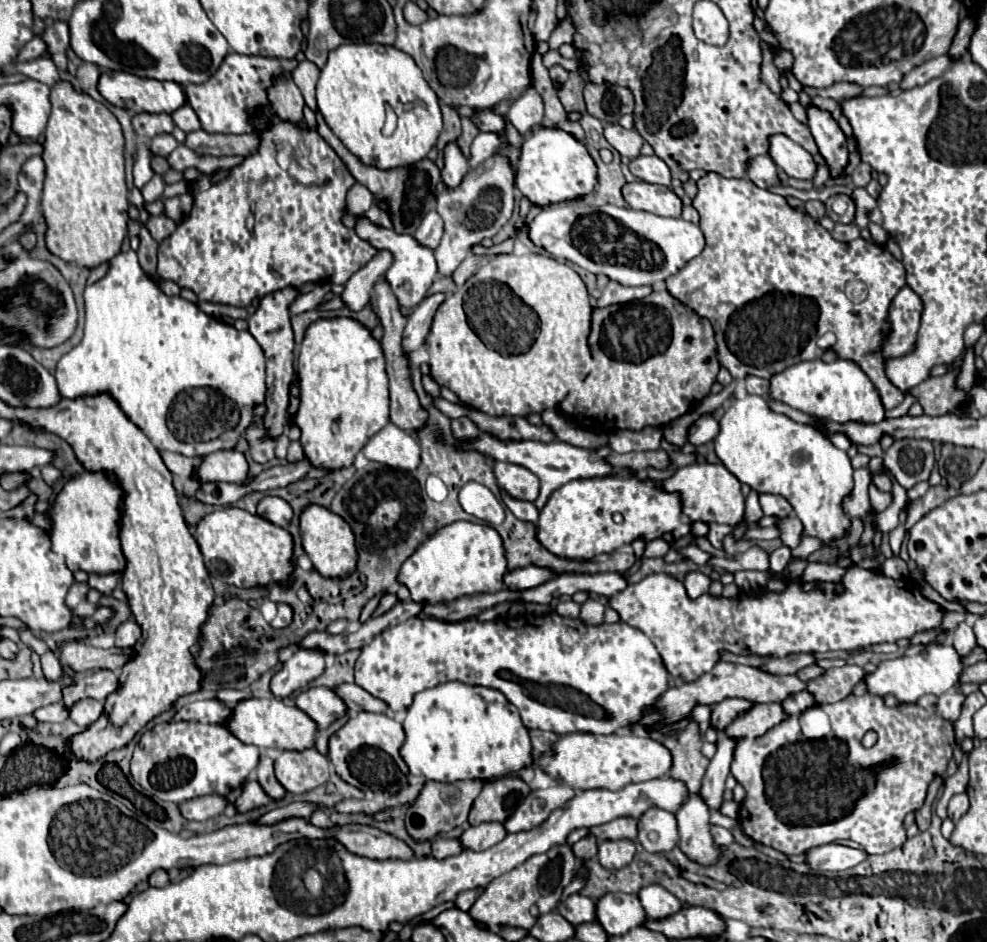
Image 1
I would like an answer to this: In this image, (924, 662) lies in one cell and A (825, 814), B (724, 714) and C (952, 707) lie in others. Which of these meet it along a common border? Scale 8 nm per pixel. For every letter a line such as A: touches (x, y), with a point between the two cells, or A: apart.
A: touches (875, 694)
B: apart
C: touches (947, 691)

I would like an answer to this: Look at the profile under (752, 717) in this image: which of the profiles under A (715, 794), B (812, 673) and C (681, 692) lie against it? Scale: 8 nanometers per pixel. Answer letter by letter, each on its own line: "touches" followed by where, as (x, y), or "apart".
A: touches (730, 736)
B: apart
C: touches (767, 702)

